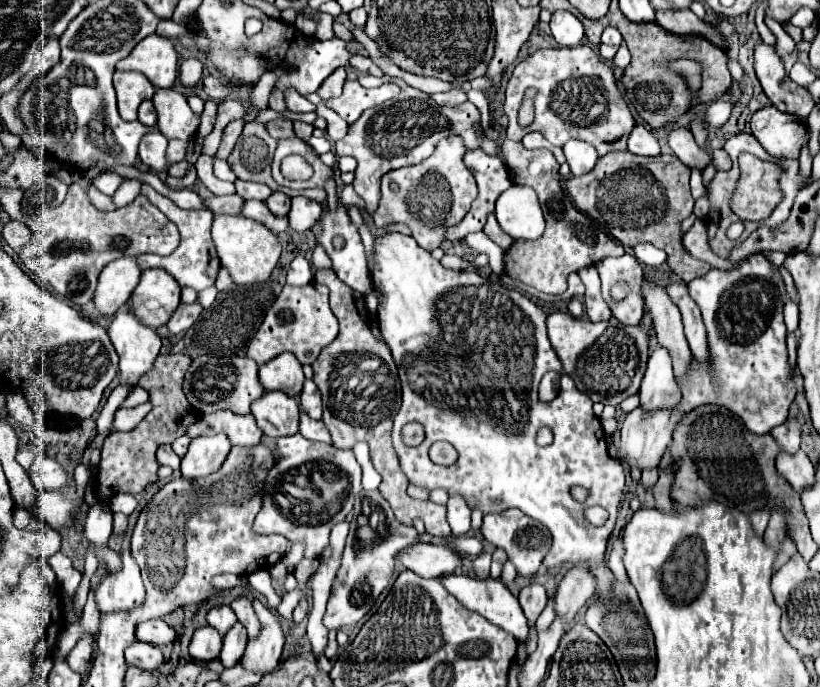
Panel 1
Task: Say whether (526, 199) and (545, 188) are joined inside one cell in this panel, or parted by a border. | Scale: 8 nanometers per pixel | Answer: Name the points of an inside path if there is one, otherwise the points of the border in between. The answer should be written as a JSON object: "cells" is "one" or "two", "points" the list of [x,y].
{"cells":"two","points":[[513,183],[524,184],[534,189],[542,206],[545,219],[545,231],[541,237],[534,240],[515,240]]}

